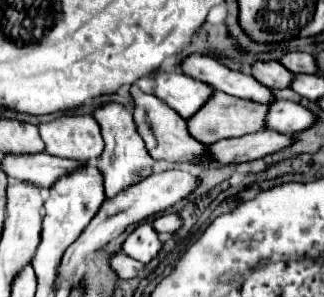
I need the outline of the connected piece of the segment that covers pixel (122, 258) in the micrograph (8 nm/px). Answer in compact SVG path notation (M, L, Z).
M121 252L121 254L115 254L115 256L111 258L111 266L113 266L115 272L119 274L119 278L125 278L125 280L139 276L139 274L143 272L143 268L145 268L143 262L135 260L135 258L131 258L131 256L123 254L123 252Z

